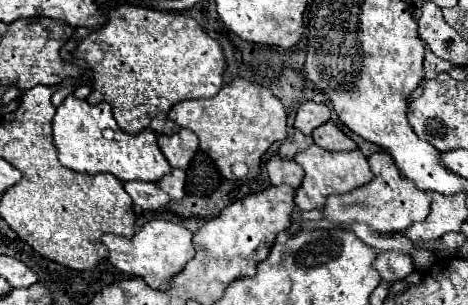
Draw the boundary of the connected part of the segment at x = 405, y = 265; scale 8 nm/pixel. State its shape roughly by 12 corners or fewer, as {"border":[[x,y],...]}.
{"border":[[387,250],[375,256],[373,268],[383,282],[407,278],[411,256]]}

